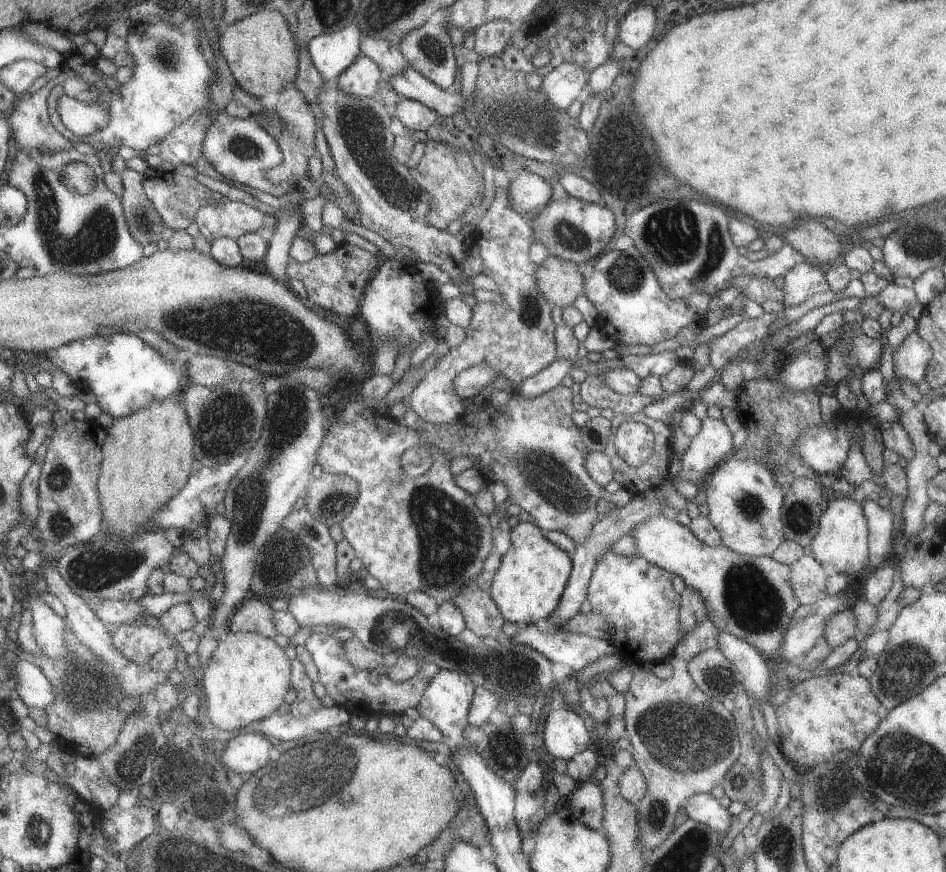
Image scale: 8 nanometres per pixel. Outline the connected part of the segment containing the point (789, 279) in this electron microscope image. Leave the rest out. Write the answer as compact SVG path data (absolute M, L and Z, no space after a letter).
M803 262L792 266L783 276L783 286L780 289L785 307L795 306L814 294L828 290L824 279L823 267Z

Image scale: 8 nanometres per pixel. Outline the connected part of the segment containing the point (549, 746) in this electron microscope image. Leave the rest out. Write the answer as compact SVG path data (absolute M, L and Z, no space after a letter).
M565 708L550 709L543 726L543 748L553 758L569 760L574 754L587 748L591 732L585 722Z

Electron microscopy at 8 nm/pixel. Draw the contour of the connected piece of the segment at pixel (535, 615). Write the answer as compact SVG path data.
M519 521L508 533L511 545L493 575L493 602L503 620L531 625L555 610L569 576L570 555L549 541L533 523Z

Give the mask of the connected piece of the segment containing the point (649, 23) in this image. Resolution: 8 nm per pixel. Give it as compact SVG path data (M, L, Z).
M631 5L624 17L618 19L619 40L633 50L645 46L655 28L655 14L649 5Z

